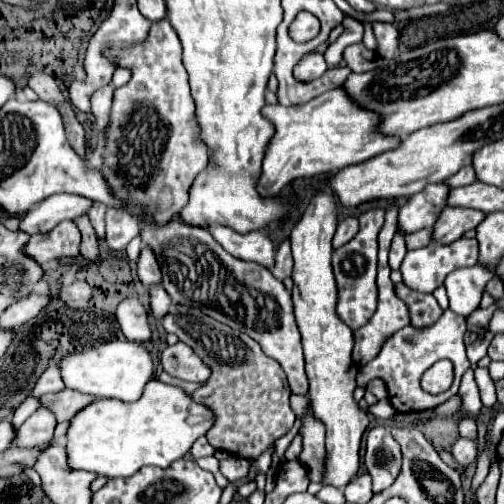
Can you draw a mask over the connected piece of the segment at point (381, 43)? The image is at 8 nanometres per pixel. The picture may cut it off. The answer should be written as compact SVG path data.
M373 22L373 32L377 38L377 52L391 60L397 54L399 48L399 32L393 24L385 24L385 22Z

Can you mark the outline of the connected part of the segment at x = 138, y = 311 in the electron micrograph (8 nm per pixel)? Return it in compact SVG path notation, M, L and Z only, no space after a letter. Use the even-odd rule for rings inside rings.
M123 300L117 306L115 318L127 340L145 342L151 338L151 330L147 324L147 310L141 306L139 300Z

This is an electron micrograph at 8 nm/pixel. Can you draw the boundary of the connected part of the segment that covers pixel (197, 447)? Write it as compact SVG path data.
M199 438L193 446L191 446L191 456L193 458L201 458L201 456L211 456L215 452L215 448L207 442L207 438Z

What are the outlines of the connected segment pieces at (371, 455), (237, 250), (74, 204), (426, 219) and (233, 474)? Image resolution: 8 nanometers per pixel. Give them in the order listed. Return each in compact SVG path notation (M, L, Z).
M375 426L367 434L365 452L367 472L373 478L373 490L381 492L393 484L401 470L401 450L387 428Z
M209 226L209 232L235 258L241 258L247 262L257 262L269 270L273 268L275 248L263 232L237 234L235 230L229 230L225 226Z
M53 194L35 204L25 216L21 216L19 230L25 234L45 234L53 230L61 220L73 220L87 214L91 200L75 194Z
M429 184L419 194L411 196L399 210L399 228L405 230L405 234L431 228L439 216L439 212L445 208L449 188L445 184Z
M231 456L231 458L219 462L219 470L221 470L221 474L223 474L229 482L233 482L233 480L243 478L243 476L247 474L249 462L245 462L243 458L233 458L233 456Z

